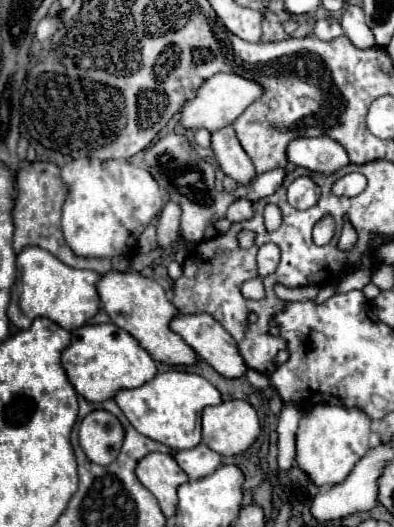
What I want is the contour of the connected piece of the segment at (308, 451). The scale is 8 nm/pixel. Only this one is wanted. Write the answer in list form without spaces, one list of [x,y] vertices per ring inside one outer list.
[[[318,404],[304,412],[296,432],[296,462],[316,486],[342,482],[354,464],[370,450],[372,420],[360,408]]]

